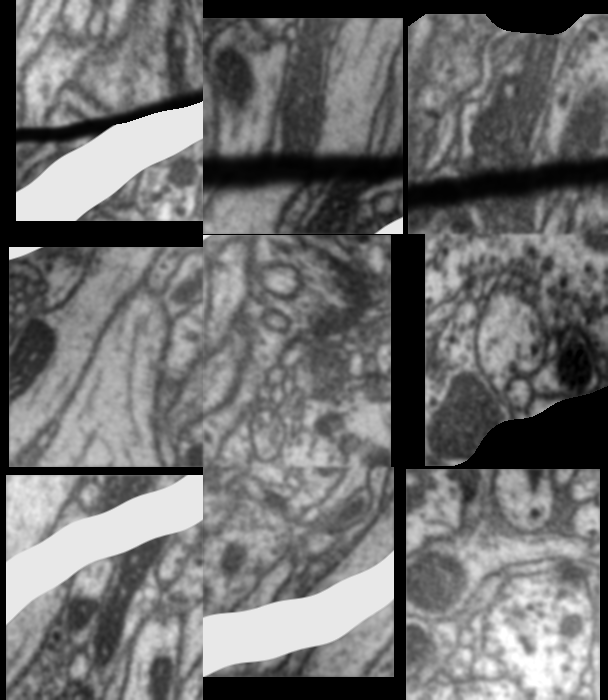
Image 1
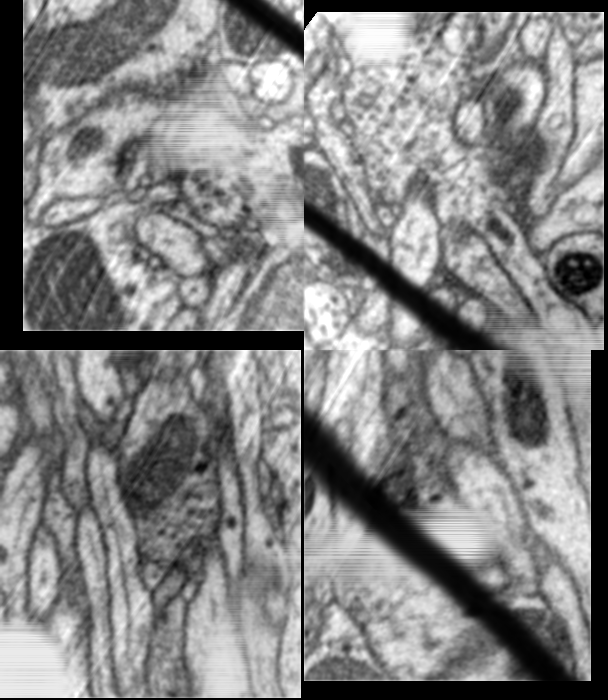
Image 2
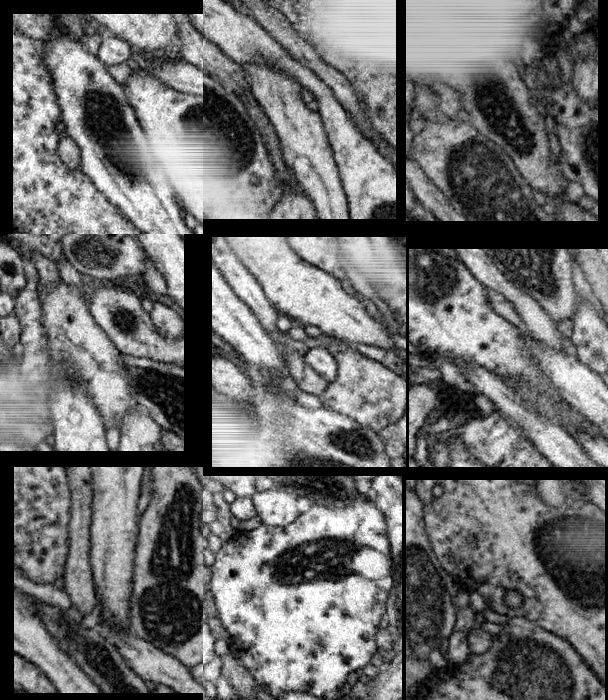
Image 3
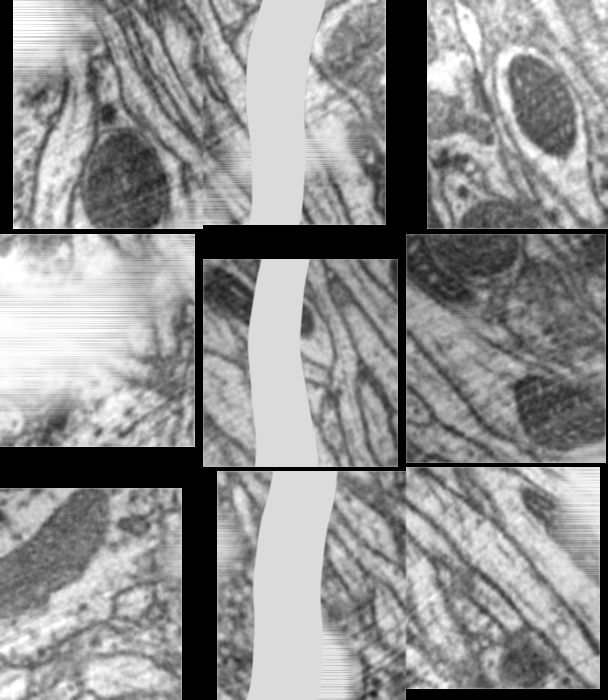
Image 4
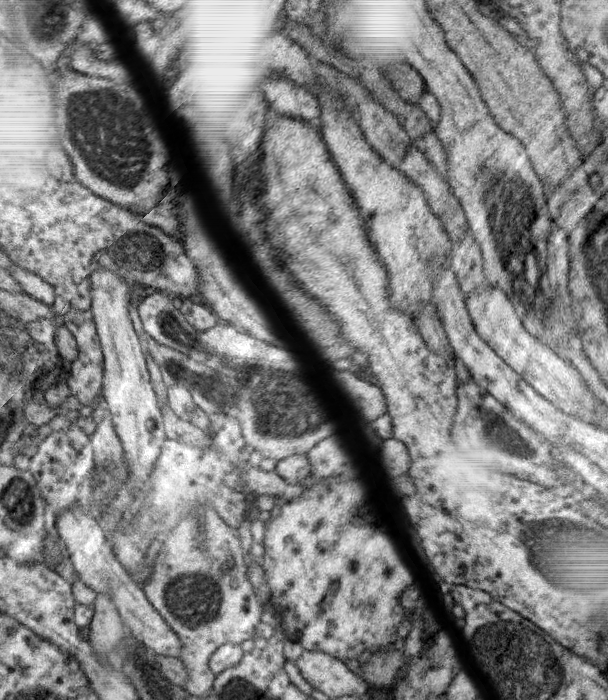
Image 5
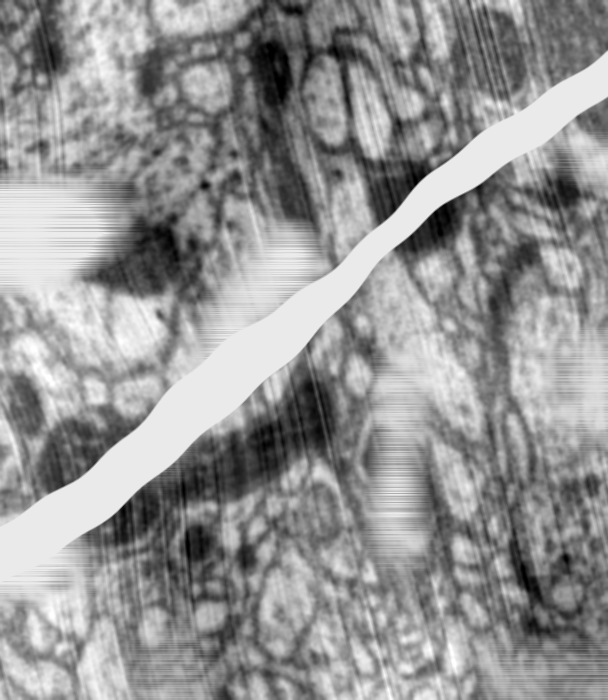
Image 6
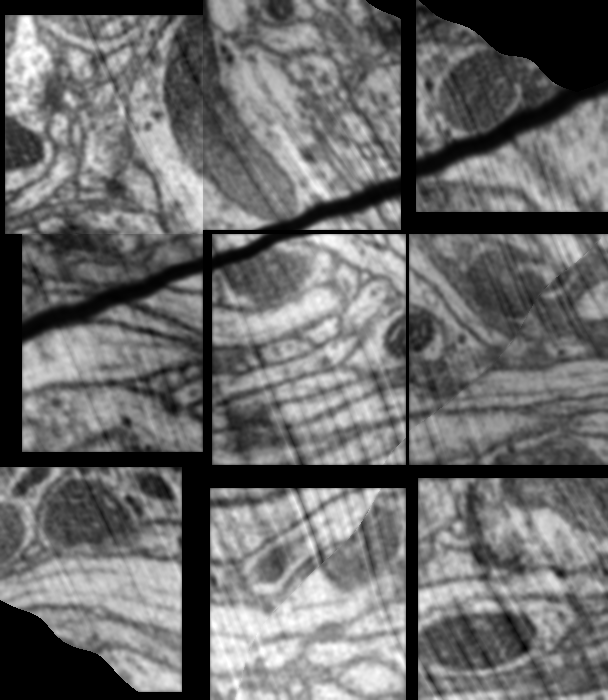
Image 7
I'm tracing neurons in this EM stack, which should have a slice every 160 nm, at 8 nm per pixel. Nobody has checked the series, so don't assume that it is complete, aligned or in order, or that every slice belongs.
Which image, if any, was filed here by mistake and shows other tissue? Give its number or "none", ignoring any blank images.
6

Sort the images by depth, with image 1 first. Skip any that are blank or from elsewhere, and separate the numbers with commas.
1, 4, 7, 2, 5, 3

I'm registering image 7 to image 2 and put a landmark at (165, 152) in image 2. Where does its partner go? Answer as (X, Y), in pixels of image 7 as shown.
(103, 210)

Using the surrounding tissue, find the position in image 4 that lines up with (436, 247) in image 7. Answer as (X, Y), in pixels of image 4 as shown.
(116, 254)

